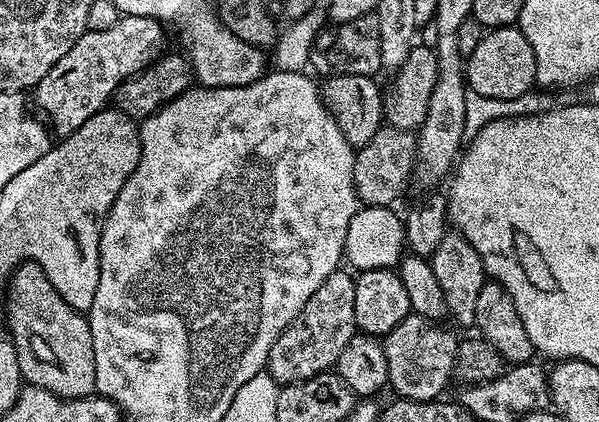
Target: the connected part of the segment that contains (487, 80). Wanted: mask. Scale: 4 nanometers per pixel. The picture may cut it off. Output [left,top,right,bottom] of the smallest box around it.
[466,27,536,99]

